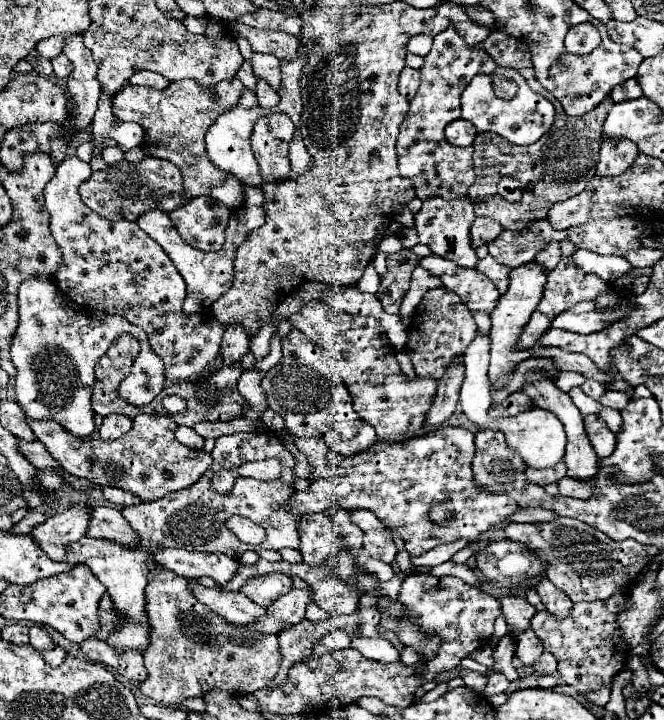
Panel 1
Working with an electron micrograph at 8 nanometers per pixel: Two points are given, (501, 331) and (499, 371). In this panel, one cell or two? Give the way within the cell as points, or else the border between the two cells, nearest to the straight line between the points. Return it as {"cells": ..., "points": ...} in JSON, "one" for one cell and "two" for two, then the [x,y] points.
{"cells":"one","points":[[503,352]]}

